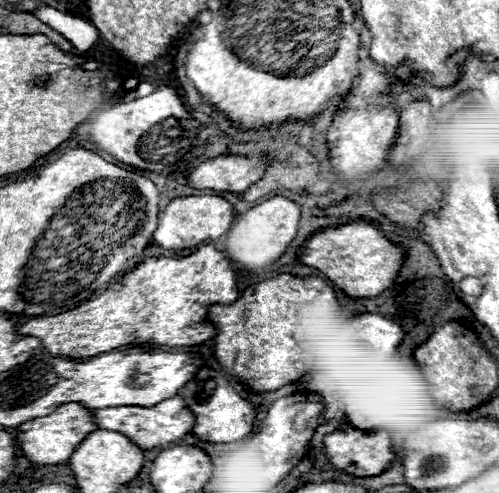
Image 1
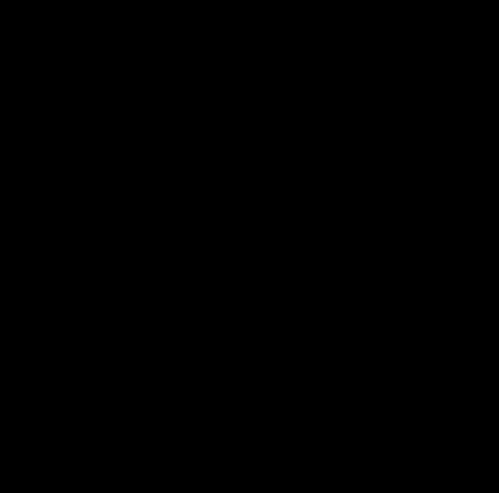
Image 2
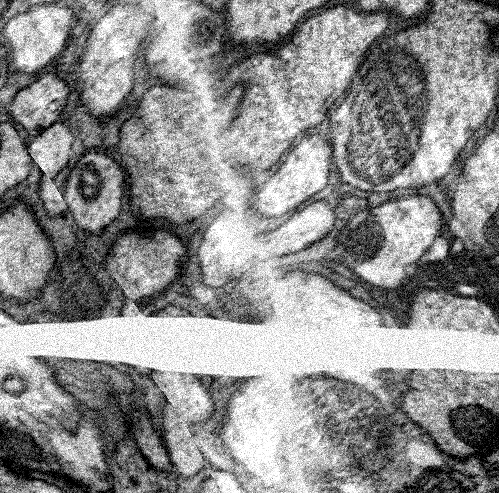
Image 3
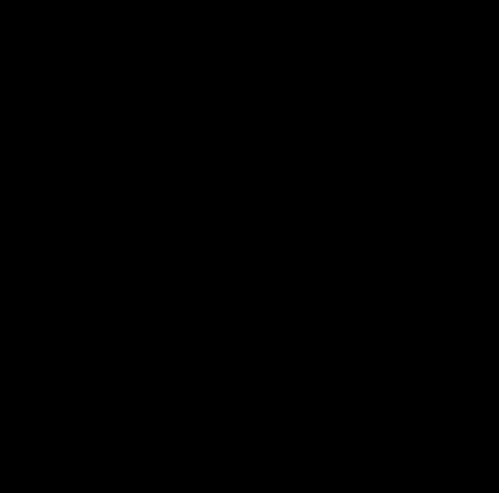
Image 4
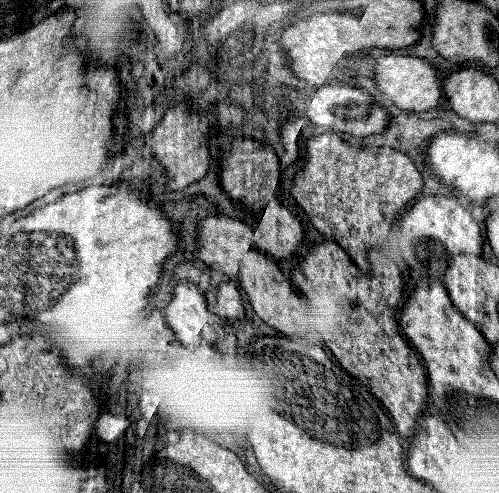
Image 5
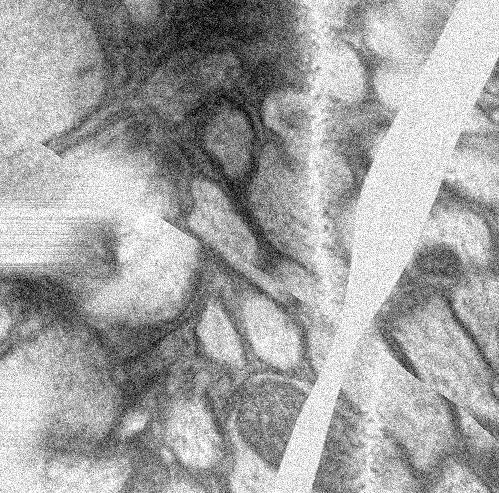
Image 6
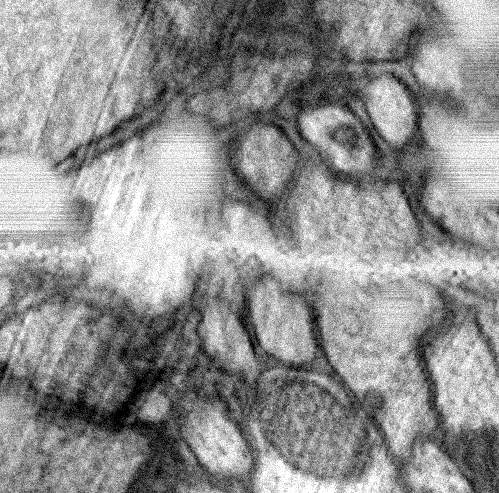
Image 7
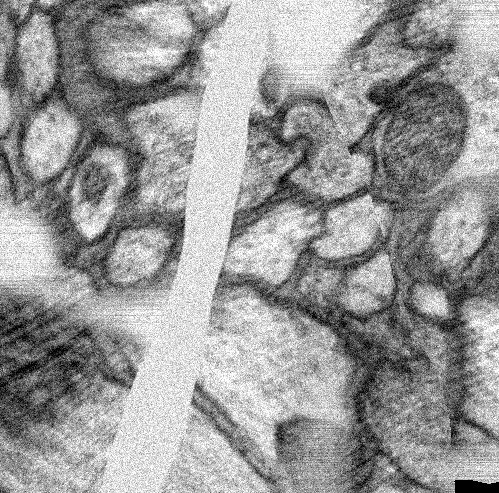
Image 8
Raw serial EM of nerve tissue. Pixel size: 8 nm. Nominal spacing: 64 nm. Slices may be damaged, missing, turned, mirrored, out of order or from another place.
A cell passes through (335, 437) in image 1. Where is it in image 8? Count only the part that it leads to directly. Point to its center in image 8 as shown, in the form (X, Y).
(36, 41)

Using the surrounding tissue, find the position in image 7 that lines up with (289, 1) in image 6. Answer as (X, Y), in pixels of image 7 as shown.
(316, 20)

